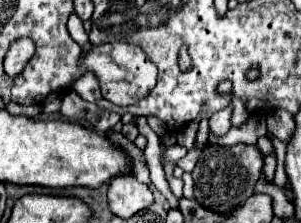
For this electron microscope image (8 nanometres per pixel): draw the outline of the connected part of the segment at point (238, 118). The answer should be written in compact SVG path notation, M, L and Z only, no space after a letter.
M233 99L233 125L241 125L247 121L247 109L243 107L243 101L241 99Z

